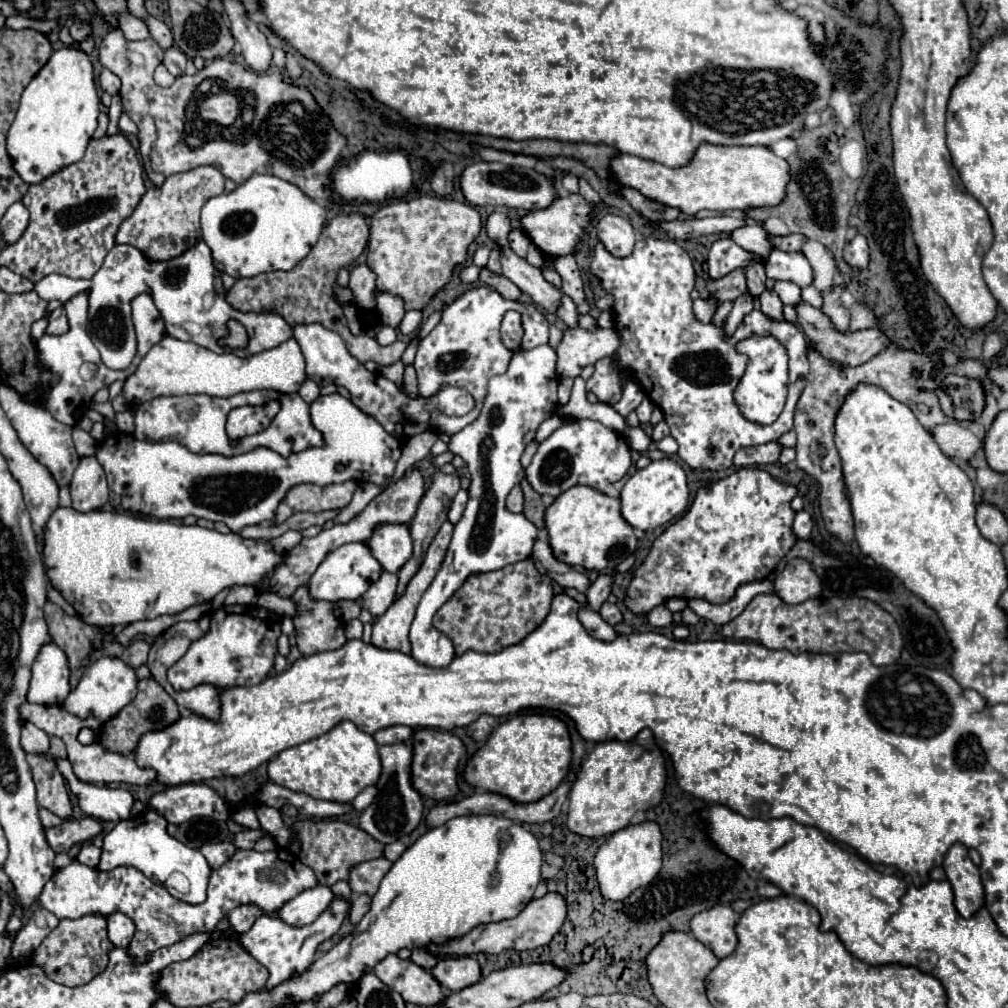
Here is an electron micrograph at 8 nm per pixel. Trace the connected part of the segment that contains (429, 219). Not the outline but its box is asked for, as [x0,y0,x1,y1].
[367,195,481,311]

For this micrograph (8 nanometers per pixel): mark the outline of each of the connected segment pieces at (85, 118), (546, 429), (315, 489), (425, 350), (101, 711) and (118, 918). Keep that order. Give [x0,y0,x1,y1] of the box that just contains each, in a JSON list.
[[7,47,99,183],[535,415,565,443],[275,479,357,525],[415,287,549,435],[63,657,137,721],[107,913,135,947]]

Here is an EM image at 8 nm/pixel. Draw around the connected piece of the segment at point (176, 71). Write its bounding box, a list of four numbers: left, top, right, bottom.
[163,47,187,77]

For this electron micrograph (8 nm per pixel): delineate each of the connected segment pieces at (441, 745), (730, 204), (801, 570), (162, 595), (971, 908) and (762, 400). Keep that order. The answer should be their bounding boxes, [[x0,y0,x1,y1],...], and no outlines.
[[411,729,465,801],[611,143,789,217],[775,559,821,605],[43,507,283,627],[943,843,983,919],[735,337,787,425]]

